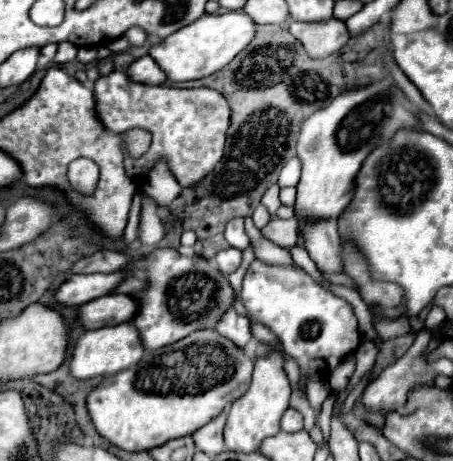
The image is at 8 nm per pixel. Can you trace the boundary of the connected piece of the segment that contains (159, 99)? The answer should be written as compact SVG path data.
M112 72L108 76L102 76L96 86L94 86L94 96L96 96L96 112L100 116L100 120L104 122L104 126L116 134L124 134L132 128L142 128L148 130L152 134L152 144L150 150L144 152L140 158L132 158L126 156L124 166L126 172L138 182L142 184L146 172L160 160L166 158L172 174L176 176L176 180L182 186L192 186L198 180L202 180L208 172L212 172L212 168L218 164L218 160L224 154L224 142L226 142L226 130L230 126L230 106L226 102L226 98L220 92L214 92L212 88L192 88L192 90L182 90L182 88L172 88L172 86L146 86L146 84L138 84L132 82L124 72Z

